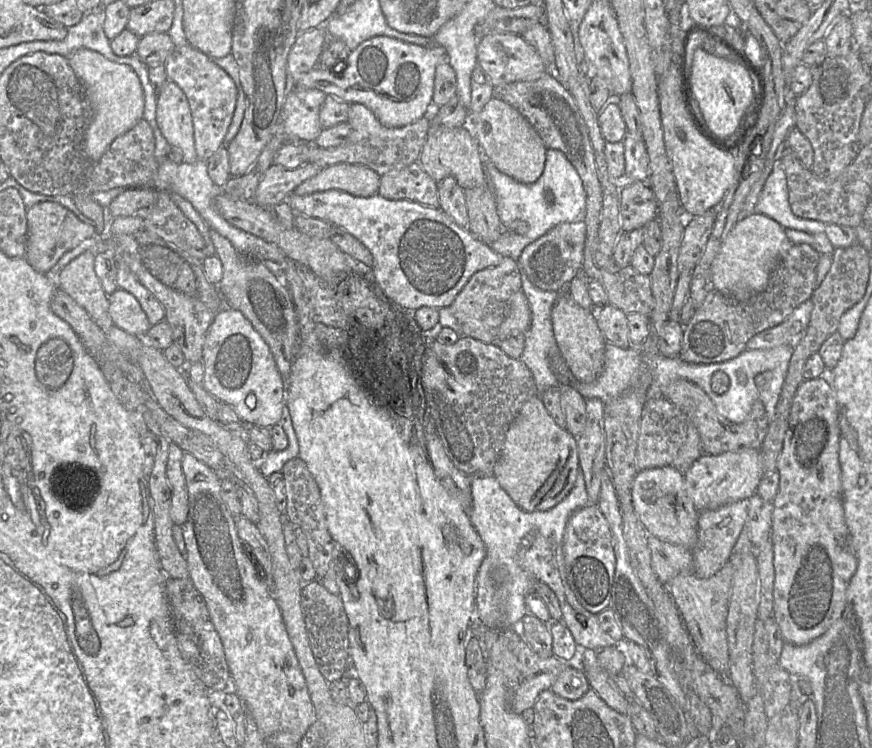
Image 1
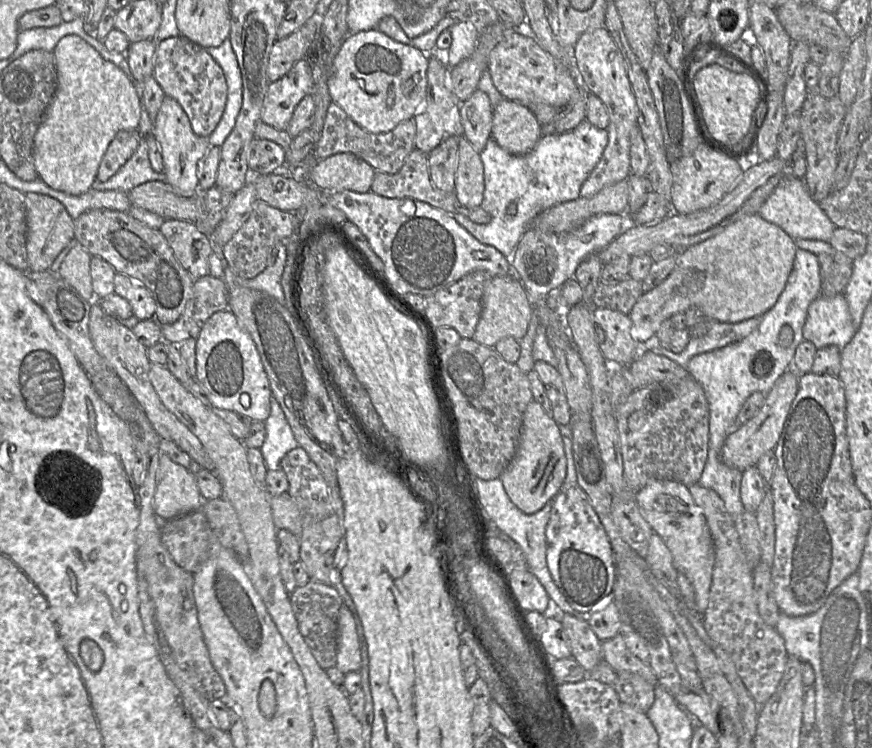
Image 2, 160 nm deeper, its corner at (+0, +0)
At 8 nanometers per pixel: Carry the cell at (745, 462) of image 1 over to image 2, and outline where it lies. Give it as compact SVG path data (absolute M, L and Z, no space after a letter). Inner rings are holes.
M794 370L785 371L777 379L771 390L765 395L765 402L757 415L727 437L721 450L721 459L724 464L743 472L756 466L764 454L775 449L791 404L797 394L798 381L799 374Z

